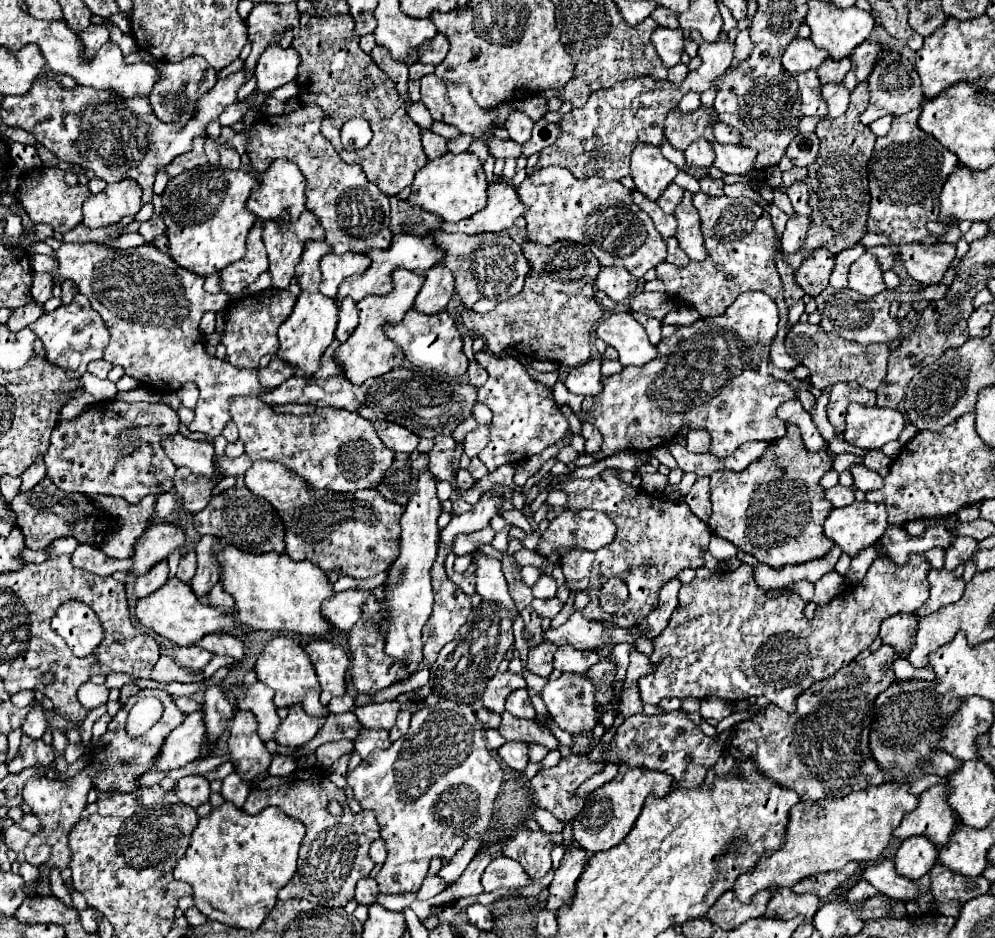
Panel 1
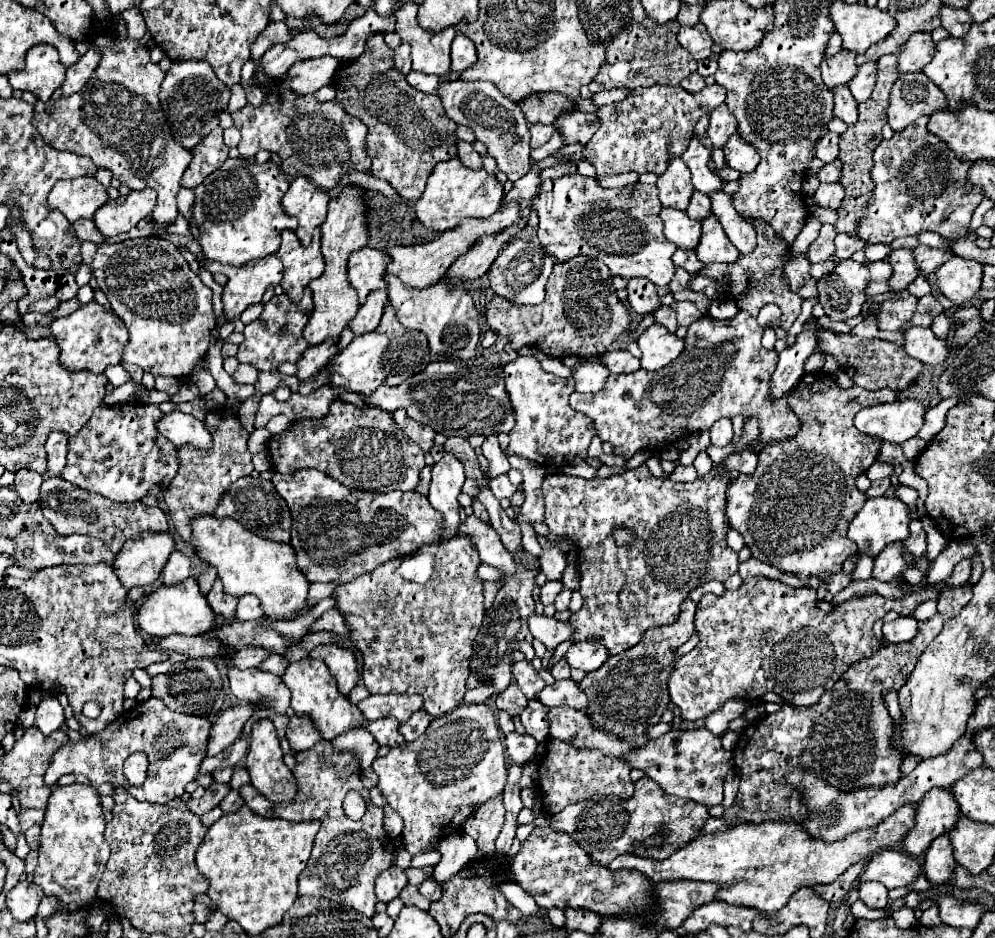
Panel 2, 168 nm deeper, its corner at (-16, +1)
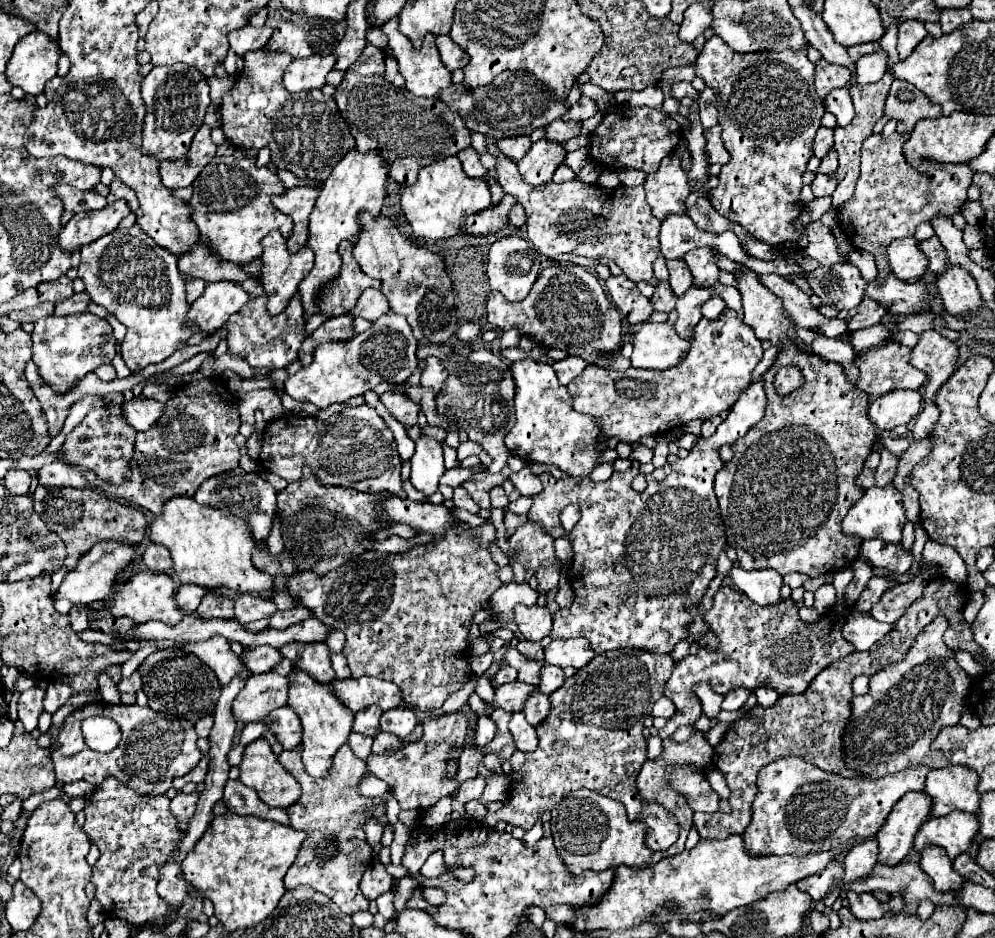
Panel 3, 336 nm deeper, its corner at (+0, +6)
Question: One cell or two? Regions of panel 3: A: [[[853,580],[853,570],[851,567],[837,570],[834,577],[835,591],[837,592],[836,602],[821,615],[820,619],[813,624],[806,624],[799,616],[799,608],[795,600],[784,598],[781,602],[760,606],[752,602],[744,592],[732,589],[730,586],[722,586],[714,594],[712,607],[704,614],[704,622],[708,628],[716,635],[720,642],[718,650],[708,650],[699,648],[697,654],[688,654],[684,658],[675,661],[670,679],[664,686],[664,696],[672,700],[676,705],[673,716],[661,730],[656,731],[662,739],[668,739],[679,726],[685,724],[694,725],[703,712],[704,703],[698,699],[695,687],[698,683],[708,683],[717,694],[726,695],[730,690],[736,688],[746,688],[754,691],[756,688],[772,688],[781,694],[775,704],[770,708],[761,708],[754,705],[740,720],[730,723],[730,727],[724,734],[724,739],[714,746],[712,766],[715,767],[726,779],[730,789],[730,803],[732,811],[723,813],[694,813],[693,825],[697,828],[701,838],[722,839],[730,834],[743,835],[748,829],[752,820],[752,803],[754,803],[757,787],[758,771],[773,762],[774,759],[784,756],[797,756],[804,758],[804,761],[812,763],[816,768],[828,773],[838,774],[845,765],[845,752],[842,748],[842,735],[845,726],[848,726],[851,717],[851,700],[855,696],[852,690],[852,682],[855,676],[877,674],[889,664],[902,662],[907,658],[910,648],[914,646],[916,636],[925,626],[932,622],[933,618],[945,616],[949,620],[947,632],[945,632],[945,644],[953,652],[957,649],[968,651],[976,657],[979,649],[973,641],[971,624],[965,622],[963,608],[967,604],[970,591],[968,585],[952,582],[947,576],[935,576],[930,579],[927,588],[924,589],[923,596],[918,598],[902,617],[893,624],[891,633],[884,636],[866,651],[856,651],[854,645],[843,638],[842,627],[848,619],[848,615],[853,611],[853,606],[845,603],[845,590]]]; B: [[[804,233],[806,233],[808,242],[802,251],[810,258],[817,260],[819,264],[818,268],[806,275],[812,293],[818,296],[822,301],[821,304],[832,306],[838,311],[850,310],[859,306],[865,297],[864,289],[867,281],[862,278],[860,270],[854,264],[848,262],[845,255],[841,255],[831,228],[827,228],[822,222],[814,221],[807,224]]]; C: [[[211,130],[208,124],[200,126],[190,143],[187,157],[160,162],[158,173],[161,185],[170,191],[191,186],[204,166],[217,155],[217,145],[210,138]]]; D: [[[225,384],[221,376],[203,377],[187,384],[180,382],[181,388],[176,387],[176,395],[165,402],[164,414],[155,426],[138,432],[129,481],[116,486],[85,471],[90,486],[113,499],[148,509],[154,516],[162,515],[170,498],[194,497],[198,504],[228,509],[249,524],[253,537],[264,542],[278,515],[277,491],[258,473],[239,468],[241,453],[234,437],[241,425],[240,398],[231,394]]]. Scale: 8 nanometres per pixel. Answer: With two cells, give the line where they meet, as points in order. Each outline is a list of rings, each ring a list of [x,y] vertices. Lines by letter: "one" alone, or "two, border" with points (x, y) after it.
A: two, border (855, 651), (833, 661), (801, 693), (781, 695)
B: two, border (846, 261), (838, 261), (829, 266), (821, 265), (819, 267)
C: one
D: two, border (239, 468), (208, 477), (193, 493), (194, 496)

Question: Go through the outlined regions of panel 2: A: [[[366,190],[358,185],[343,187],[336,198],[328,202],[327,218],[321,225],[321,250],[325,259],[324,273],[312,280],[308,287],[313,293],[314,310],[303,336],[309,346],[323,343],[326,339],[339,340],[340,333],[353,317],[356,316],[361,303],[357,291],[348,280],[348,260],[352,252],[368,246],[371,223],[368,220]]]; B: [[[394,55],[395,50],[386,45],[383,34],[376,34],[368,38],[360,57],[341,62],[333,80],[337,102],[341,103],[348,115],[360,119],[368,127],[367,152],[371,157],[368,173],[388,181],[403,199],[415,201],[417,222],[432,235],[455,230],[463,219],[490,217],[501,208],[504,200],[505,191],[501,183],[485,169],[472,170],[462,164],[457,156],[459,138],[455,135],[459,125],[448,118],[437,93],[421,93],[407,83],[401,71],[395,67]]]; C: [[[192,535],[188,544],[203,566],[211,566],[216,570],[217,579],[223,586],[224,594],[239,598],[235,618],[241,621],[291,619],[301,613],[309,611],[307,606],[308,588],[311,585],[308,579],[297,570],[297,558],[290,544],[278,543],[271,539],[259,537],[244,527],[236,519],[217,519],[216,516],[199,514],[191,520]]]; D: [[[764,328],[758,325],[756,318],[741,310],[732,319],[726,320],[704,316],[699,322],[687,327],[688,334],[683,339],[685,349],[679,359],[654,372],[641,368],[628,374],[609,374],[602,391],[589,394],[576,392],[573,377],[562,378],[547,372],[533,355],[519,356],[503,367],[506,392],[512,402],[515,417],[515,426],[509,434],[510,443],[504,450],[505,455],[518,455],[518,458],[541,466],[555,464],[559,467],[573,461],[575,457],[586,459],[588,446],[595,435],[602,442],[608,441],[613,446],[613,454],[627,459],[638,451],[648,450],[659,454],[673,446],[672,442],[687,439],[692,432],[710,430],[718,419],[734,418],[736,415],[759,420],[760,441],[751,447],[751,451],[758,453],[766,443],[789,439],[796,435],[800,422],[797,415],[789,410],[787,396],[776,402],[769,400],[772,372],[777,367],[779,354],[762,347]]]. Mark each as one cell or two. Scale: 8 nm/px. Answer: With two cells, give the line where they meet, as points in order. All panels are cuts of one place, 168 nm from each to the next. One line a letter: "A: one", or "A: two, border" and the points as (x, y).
A: one
B: two, border (456, 156), (441, 161), (431, 171), (426, 179), (424, 190), (417, 201)
C: two, border (238, 597), (246, 593), (253, 594), (260, 601), (260, 608), (266, 617)
D: two, border (575, 390), (568, 397), (568, 403), (576, 411), (587, 414), (593, 420), (597, 435)

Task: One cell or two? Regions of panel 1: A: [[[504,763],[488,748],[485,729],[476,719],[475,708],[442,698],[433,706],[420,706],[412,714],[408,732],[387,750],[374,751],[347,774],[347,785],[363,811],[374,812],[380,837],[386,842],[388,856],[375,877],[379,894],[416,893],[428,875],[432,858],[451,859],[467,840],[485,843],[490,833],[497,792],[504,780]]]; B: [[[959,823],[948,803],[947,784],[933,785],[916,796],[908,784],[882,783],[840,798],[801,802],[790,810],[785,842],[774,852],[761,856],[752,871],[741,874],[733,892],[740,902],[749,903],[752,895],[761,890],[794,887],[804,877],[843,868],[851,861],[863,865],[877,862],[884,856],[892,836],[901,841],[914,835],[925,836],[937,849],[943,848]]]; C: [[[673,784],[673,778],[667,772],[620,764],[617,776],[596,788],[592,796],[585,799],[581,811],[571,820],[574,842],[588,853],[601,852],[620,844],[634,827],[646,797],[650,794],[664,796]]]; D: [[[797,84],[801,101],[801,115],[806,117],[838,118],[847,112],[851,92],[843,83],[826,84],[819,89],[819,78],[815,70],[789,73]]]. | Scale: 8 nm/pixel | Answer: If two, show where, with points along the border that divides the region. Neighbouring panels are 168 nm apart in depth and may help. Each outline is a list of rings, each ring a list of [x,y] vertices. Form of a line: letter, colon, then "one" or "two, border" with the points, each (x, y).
A: one
B: two, border (919, 796), (917, 806), (893, 829), (893, 835)
C: one
D: two, border (821, 89), (820, 98), (824, 103), (825, 116)

